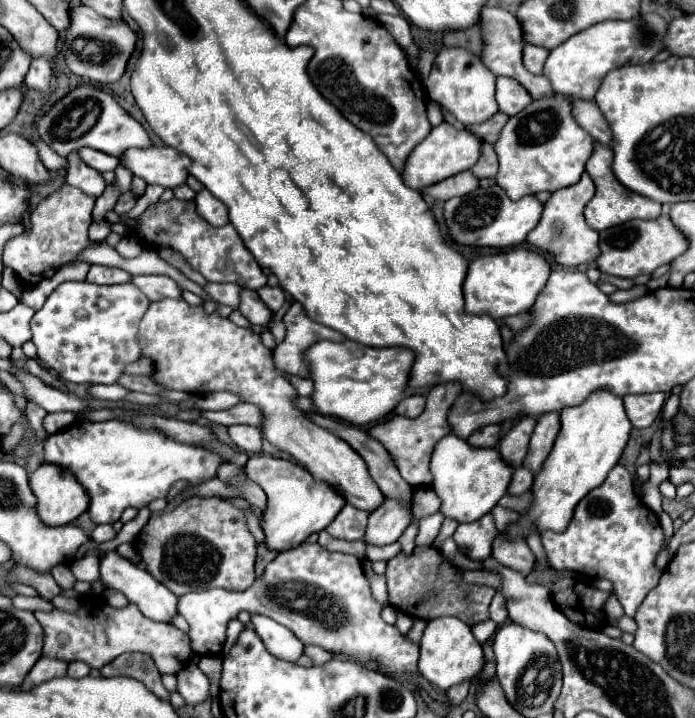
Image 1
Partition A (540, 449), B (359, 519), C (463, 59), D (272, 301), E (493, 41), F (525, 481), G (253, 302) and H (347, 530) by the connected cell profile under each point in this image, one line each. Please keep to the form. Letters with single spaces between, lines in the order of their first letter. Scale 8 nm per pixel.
A
B H
C
D
E
F
G

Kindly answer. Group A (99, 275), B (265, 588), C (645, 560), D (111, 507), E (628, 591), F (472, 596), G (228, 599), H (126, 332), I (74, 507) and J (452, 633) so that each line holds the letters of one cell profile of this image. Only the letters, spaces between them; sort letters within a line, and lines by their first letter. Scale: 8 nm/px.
A
B G
C E
D
F
H
I
J

